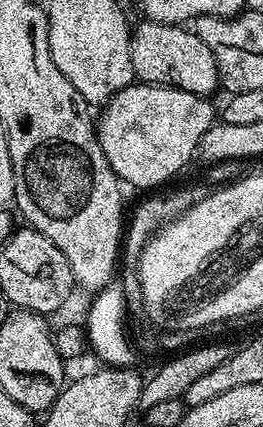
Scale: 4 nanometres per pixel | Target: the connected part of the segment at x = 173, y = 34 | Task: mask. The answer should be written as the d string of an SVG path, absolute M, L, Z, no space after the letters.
M147 19L141 22L140 26L132 29L130 43L132 72L141 82L150 85L174 85L177 89L196 93L200 97L208 97L218 89L220 76L214 63L214 55L191 28Z

